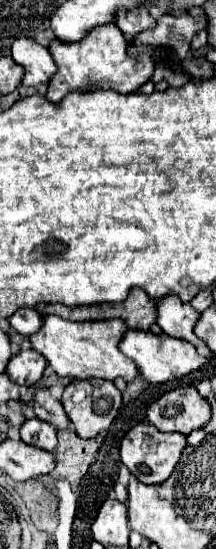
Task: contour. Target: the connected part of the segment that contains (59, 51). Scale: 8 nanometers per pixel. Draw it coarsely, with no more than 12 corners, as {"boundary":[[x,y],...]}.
{"boundary":[[113,22],[53,40],[49,102],[75,90],[137,92],[155,70]]}

